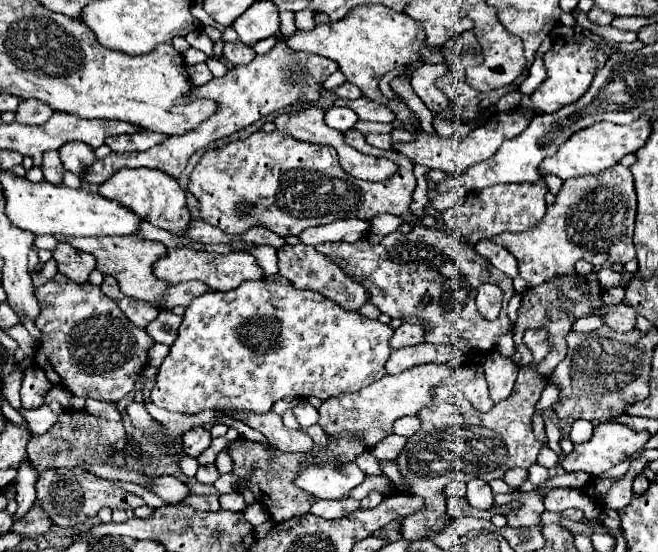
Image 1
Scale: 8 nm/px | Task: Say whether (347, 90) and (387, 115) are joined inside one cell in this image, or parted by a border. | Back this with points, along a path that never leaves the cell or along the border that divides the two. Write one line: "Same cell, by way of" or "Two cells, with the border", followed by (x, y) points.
Two cells, with the border (338, 97), (353, 100), (361, 98), (363, 95)

